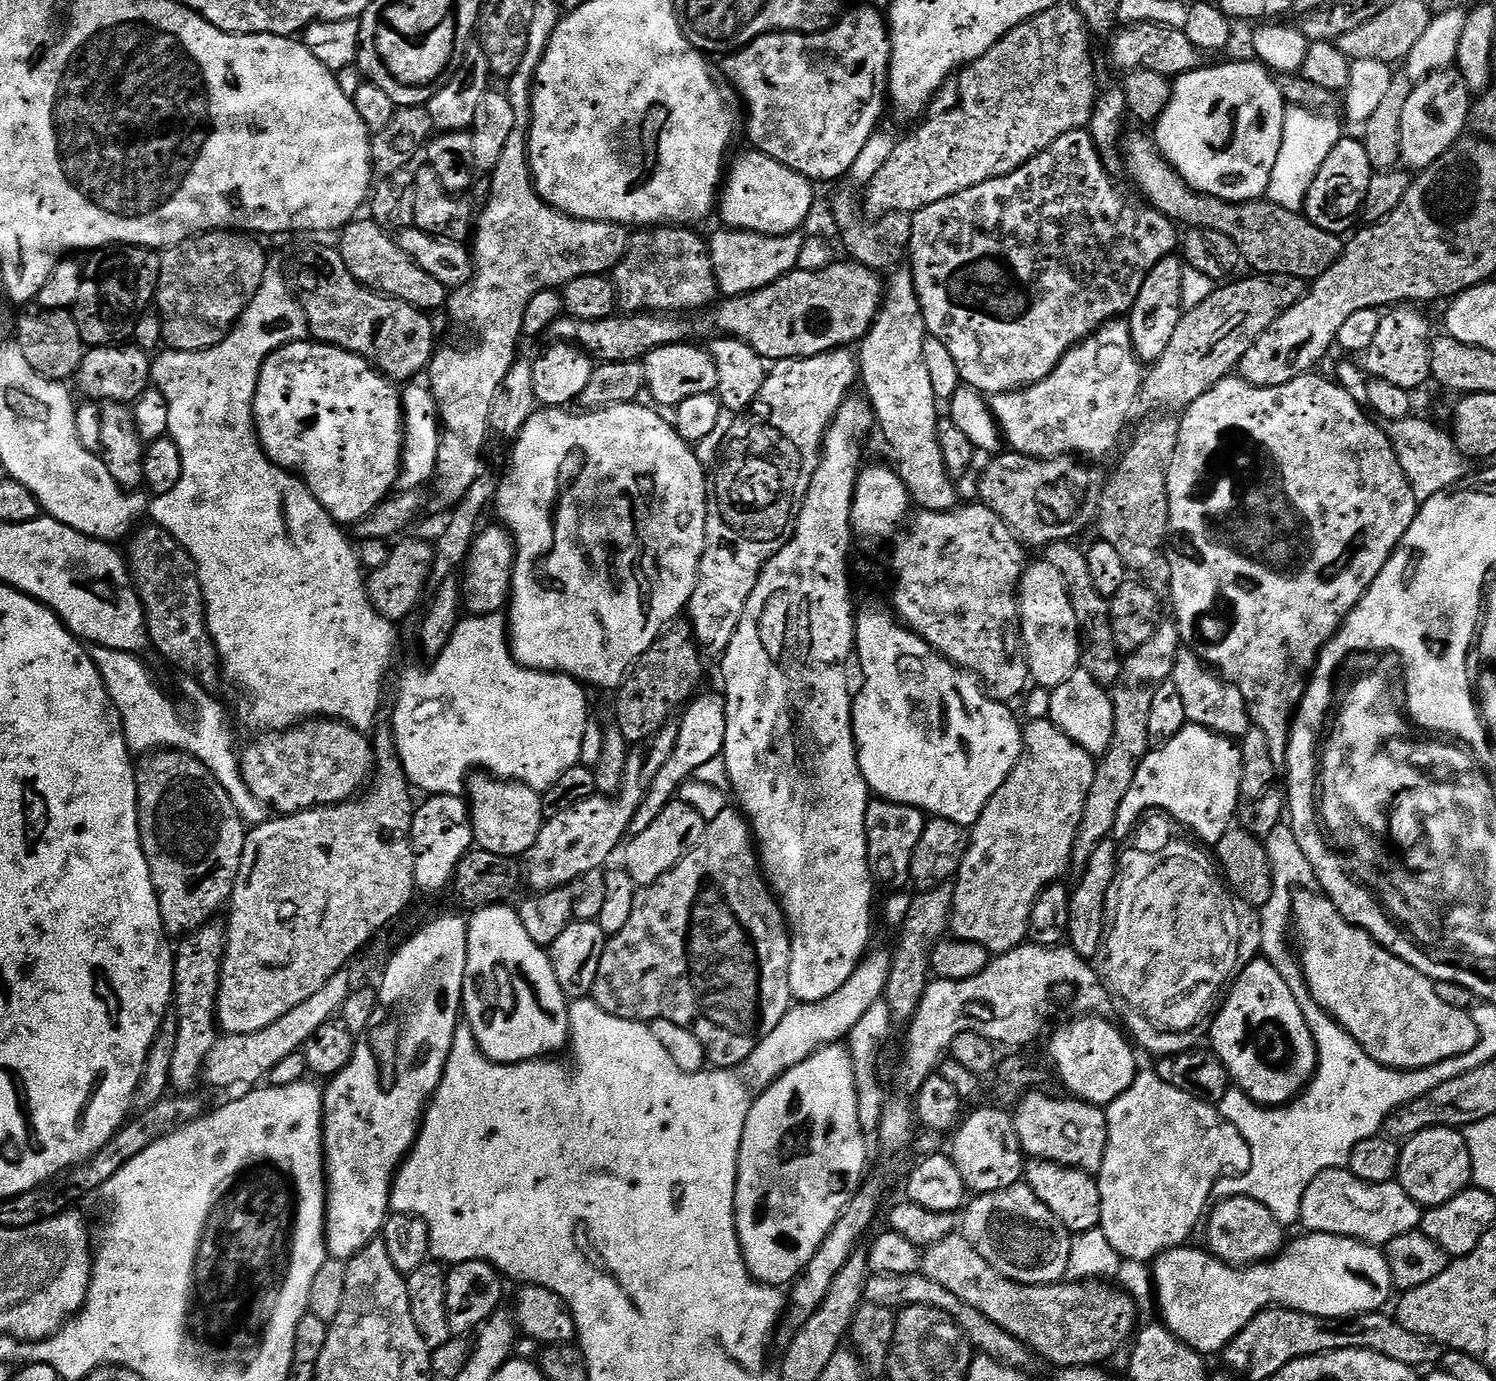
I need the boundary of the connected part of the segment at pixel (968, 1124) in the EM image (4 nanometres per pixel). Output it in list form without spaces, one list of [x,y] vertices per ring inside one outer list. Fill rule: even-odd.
[[[995,1107],[980,1108],[969,1116],[967,1113],[951,1137],[953,1138],[950,1149],[952,1161],[954,1166],[958,1166],[958,1174],[962,1174],[965,1189],[972,1194],[1006,1190],[1021,1183],[1024,1175],[1026,1157],[1018,1142],[1014,1122],[1003,1107]]]

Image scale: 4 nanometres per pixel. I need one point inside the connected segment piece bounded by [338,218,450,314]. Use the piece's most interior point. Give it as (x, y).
(371, 254)

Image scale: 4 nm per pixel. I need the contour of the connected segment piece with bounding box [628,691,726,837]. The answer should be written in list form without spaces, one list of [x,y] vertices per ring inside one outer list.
[[[706,692],[699,693],[690,700],[681,713],[679,719],[678,739],[675,742],[674,751],[666,760],[666,766],[658,770],[658,775],[650,784],[646,798],[631,819],[628,827],[628,836],[634,837],[642,834],[650,826],[654,819],[662,814],[662,810],[675,799],[679,793],[678,788],[687,779],[690,780],[703,763],[719,759],[723,753],[726,738],[726,702],[723,693]]]

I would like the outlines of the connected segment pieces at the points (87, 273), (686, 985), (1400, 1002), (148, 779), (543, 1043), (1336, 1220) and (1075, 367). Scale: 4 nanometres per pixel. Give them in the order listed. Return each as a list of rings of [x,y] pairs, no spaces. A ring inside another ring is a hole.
[[[136,244],[109,246],[93,251],[87,257],[88,264],[83,265],[82,286],[78,289],[76,303],[70,309],[72,316],[78,322],[78,330],[82,334],[85,345],[107,348],[119,346],[135,337],[139,319],[153,307],[156,298],[156,287],[160,277],[160,257],[159,251],[140,248]]]
[[[735,807],[724,808],[716,817],[709,819],[704,825],[704,833],[698,842],[658,882],[641,887],[634,898],[634,911],[630,913],[630,922],[618,930],[616,936],[611,937],[605,943],[602,962],[598,962],[598,978],[594,978],[590,998],[606,1014],[614,1014],[614,1018],[626,1018],[627,1020],[639,1020],[641,1022],[651,1022],[653,1020],[665,1020],[674,1022],[677,1026],[686,1026],[698,1042],[702,1042],[704,1054],[709,1065],[720,1070],[736,1070],[741,1067],[754,1054],[754,1050],[782,1022],[782,1018],[788,1013],[794,1001],[790,990],[790,954],[792,953],[792,938],[784,919],[784,913],[780,911],[779,903],[769,888],[767,879],[762,875],[762,865],[758,859],[758,848],[754,843],[754,837],[749,821],[743,811]]]
[[[1316,890],[1297,891],[1292,898],[1292,923],[1295,939],[1296,936],[1300,939],[1298,959],[1314,1002],[1331,1014],[1374,1062],[1409,1072],[1446,1062],[1446,1058],[1458,1058],[1458,1054],[1466,1054],[1478,1046],[1480,1027],[1471,1011],[1455,1009],[1442,1002],[1429,976],[1422,975],[1414,966],[1383,948],[1369,932],[1341,913],[1327,896]]]
[[[153,750],[139,757],[136,774],[136,805],[138,806],[138,822],[140,823],[140,845],[144,851],[152,885],[160,903],[162,922],[165,929],[173,937],[183,937],[185,934],[193,932],[195,928],[201,928],[204,924],[209,923],[215,917],[212,915],[219,910],[220,904],[227,905],[231,901],[232,891],[238,878],[238,870],[242,866],[242,850],[248,837],[244,819],[238,814],[238,806],[234,806],[230,794],[221,786],[218,778],[214,778],[214,774],[208,767],[196,756],[191,756],[188,752],[177,752],[175,750]]]
[[[489,906],[473,911],[468,920],[468,957],[464,979],[462,1016],[474,1034],[482,1054],[499,1064],[520,1064],[524,1060],[551,1057],[569,1047],[570,1007],[558,978],[554,978],[551,955],[526,934],[519,911],[515,907]]]
[[[1328,1168],[1322,1174],[1318,1174],[1318,1178],[1314,1178],[1314,1182],[1310,1182],[1310,1186],[1302,1198],[1300,1224],[1303,1227],[1306,1226],[1305,1229],[1308,1232],[1345,1236],[1361,1240],[1363,1244],[1383,1246],[1394,1238],[1398,1238],[1398,1234],[1417,1231],[1420,1227],[1421,1215],[1421,1205],[1416,1204],[1414,1198],[1410,1198],[1410,1194],[1406,1194],[1406,1190],[1402,1190],[1400,1183],[1371,1184],[1362,1182],[1362,1178],[1358,1178],[1354,1173],[1343,1168]]]
[[[1124,318],[1109,320],[1098,331],[1087,336],[1042,378],[1042,382],[1020,388],[1016,392],[1002,392],[990,400],[992,416],[1000,428],[1003,443],[1011,451],[1021,452],[1037,460],[1049,460],[1052,456],[1108,456],[1116,448],[1132,407],[1137,407],[1142,383],[1142,365],[1133,350],[1128,321]]]

